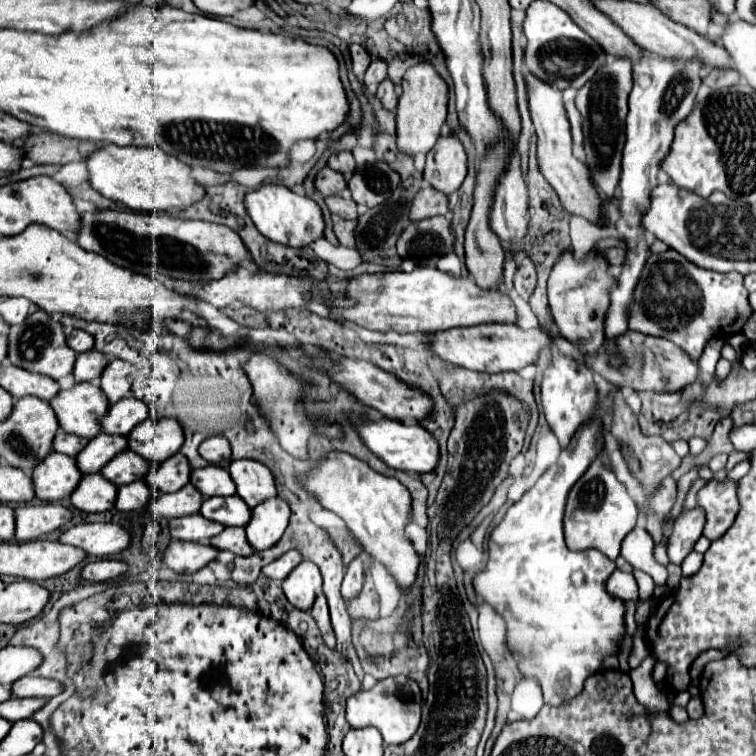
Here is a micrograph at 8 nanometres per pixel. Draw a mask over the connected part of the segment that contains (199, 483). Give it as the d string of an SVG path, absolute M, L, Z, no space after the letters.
M207 465L201 469L195 469L191 475L191 483L203 491L205 497L227 497L235 493L235 483L231 483L231 475L227 475L227 469L219 465Z

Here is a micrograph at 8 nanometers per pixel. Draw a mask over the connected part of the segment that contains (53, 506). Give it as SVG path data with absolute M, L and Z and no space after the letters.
M41 503L41 505L21 505L15 509L17 517L17 541L33 541L47 535L73 519L71 509L61 503Z

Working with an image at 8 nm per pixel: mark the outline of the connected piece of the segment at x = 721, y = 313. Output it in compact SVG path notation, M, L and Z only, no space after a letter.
M669 249L667 253L653 253L647 259L643 275L635 285L635 299L631 303L627 325L631 331L671 339L681 351L687 351L687 355L697 361L709 339L727 337L743 329L753 313L747 297L749 293L743 287L741 273L715 273L701 269Z

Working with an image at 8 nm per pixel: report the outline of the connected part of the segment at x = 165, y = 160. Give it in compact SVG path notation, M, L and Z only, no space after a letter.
M105 143L87 157L89 183L101 195L127 205L133 211L165 213L171 209L185 211L205 197L205 187L191 177L189 165L163 153L159 147L119 147Z

